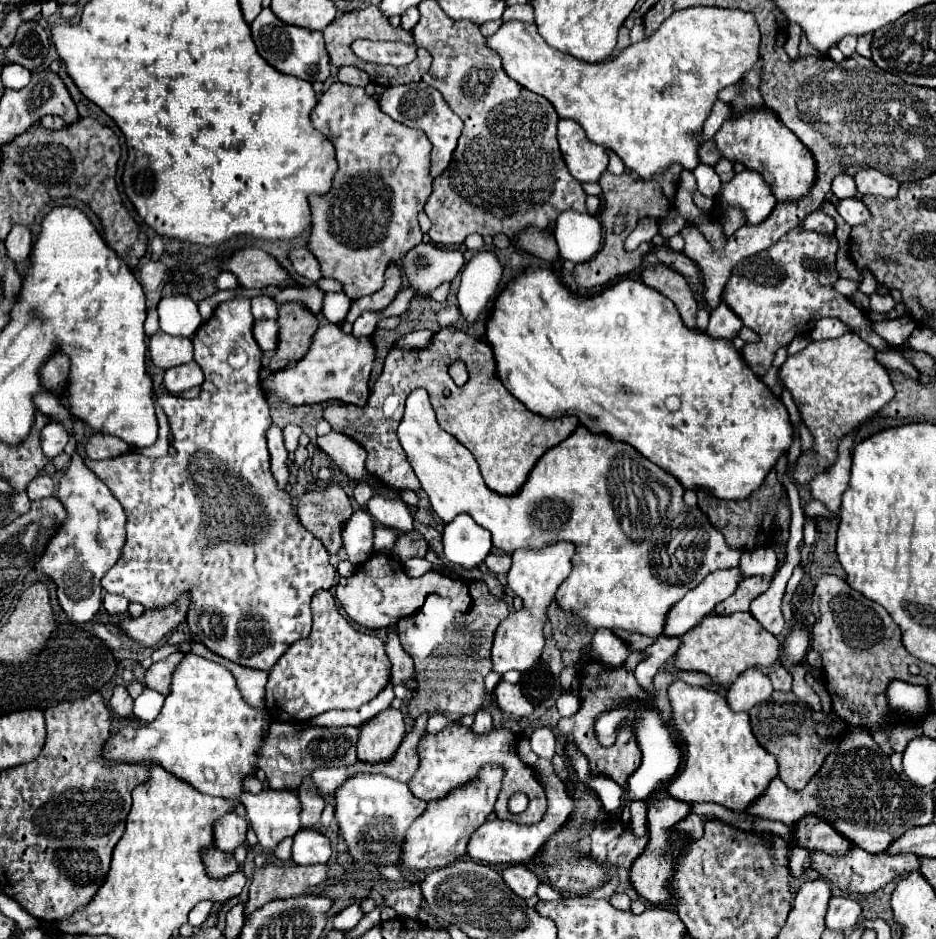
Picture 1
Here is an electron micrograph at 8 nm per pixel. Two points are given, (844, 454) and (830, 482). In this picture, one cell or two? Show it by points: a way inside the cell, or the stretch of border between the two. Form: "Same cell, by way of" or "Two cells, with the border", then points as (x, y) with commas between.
Same cell, by way of (838, 470)

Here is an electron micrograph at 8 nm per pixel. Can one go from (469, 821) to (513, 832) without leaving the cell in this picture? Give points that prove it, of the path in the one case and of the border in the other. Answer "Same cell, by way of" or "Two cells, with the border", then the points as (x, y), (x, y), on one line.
Two cells, with the border (467, 854), (467, 848), (470, 839), (472, 838), (472, 835), (474, 835), (474, 833), (477, 832), (477, 830), (487, 821)

